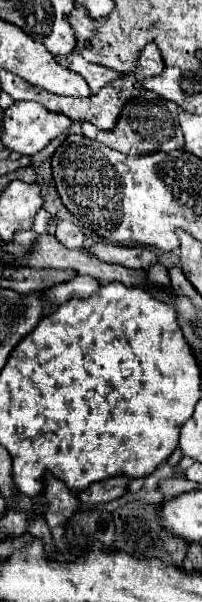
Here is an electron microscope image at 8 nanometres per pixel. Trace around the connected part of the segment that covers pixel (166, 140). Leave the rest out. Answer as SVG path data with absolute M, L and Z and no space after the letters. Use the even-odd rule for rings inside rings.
M142 90L134 100L126 102L126 106L120 112L118 124L110 132L102 132L100 128L88 126L86 122L82 122L82 132L86 138L98 140L128 156L180 150L184 146L182 132L178 128L178 104L160 98L156 92L150 92L150 90Z

